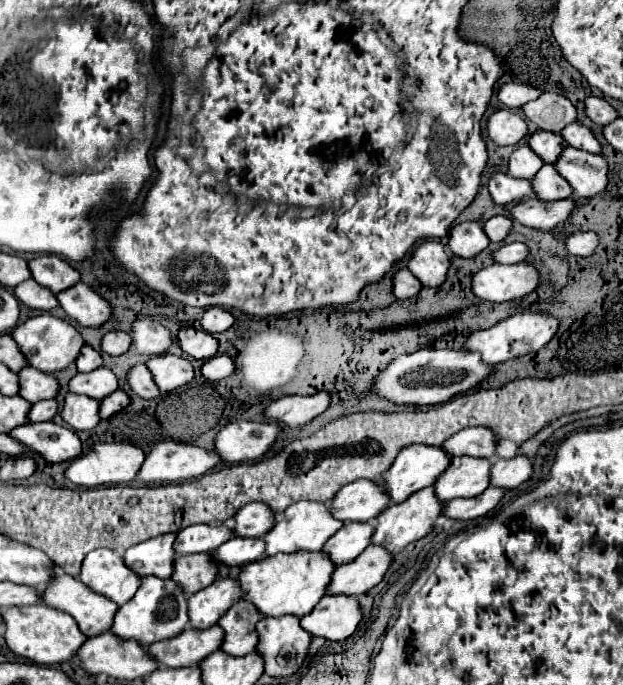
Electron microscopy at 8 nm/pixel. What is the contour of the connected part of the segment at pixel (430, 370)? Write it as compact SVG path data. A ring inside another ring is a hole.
M418 350L394 358L374 380L370 382L370 394L376 394L398 406L432 406L444 404L450 398L468 392L478 386L490 374L490 366L478 360L478 352L458 350Z

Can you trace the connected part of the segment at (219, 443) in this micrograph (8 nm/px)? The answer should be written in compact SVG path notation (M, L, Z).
M228 422L218 436L214 438L214 450L218 452L220 460L224 462L246 462L246 460L258 460L262 458L268 448L272 446L272 442L276 440L280 432L278 424L270 424L270 422Z

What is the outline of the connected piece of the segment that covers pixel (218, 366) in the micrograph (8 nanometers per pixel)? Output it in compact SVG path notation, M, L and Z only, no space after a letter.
M214 356L200 368L200 374L208 380L222 380L232 372L234 372L234 360L230 356Z

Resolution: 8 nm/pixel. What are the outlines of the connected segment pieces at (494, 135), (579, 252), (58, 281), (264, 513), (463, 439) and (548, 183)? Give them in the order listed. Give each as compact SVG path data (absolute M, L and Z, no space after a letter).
M500 108L488 118L488 138L498 146L518 144L526 134L526 122L520 118L520 112L510 108Z
M574 232L564 240L564 248L574 256L590 256L598 246L598 236L594 232Z
M38 256L28 260L28 268L32 278L50 288L54 294L74 286L80 280L80 274L62 258L58 256Z
M250 502L234 514L232 532L240 538L262 538L274 526L274 514L262 502Z
M464 428L442 444L450 456L472 456L472 458L490 458L496 448L494 436L488 428Z
M544 164L534 178L530 180L534 196L540 200L562 200L568 198L570 192L570 184L566 184L566 180L562 180L562 176L558 176L554 172L554 168L550 164Z

